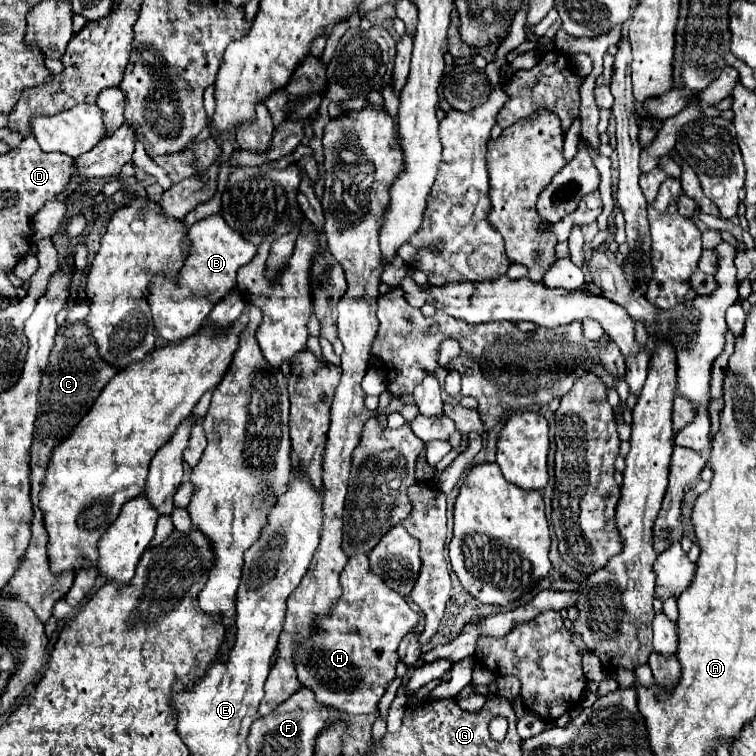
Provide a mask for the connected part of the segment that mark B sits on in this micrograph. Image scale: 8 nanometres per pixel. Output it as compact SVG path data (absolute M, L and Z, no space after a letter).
M212 214L190 226L188 230L188 256L180 268L178 284L156 278L150 286L150 308L156 332L168 342L180 342L194 336L206 322L210 310L232 290L236 290L238 268L246 266L254 256L256 248L240 232L230 228L222 214Z

